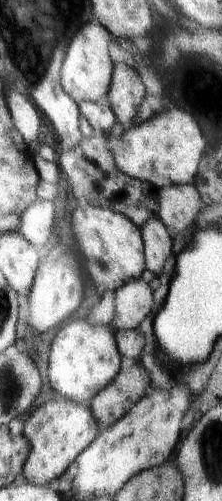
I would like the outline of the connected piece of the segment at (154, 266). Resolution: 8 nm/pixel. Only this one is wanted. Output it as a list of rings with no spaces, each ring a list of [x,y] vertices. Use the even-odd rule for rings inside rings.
[[[158,218],[146,221],[140,231],[144,244],[145,267],[154,275],[160,276],[172,249],[169,230]]]

